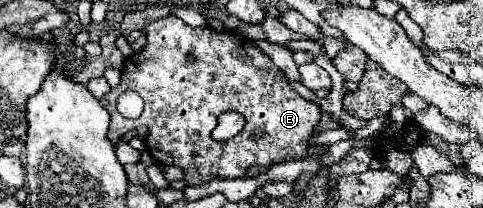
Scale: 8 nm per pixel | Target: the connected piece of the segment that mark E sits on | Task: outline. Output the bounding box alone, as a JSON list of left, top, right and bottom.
[100,16,320,186]

